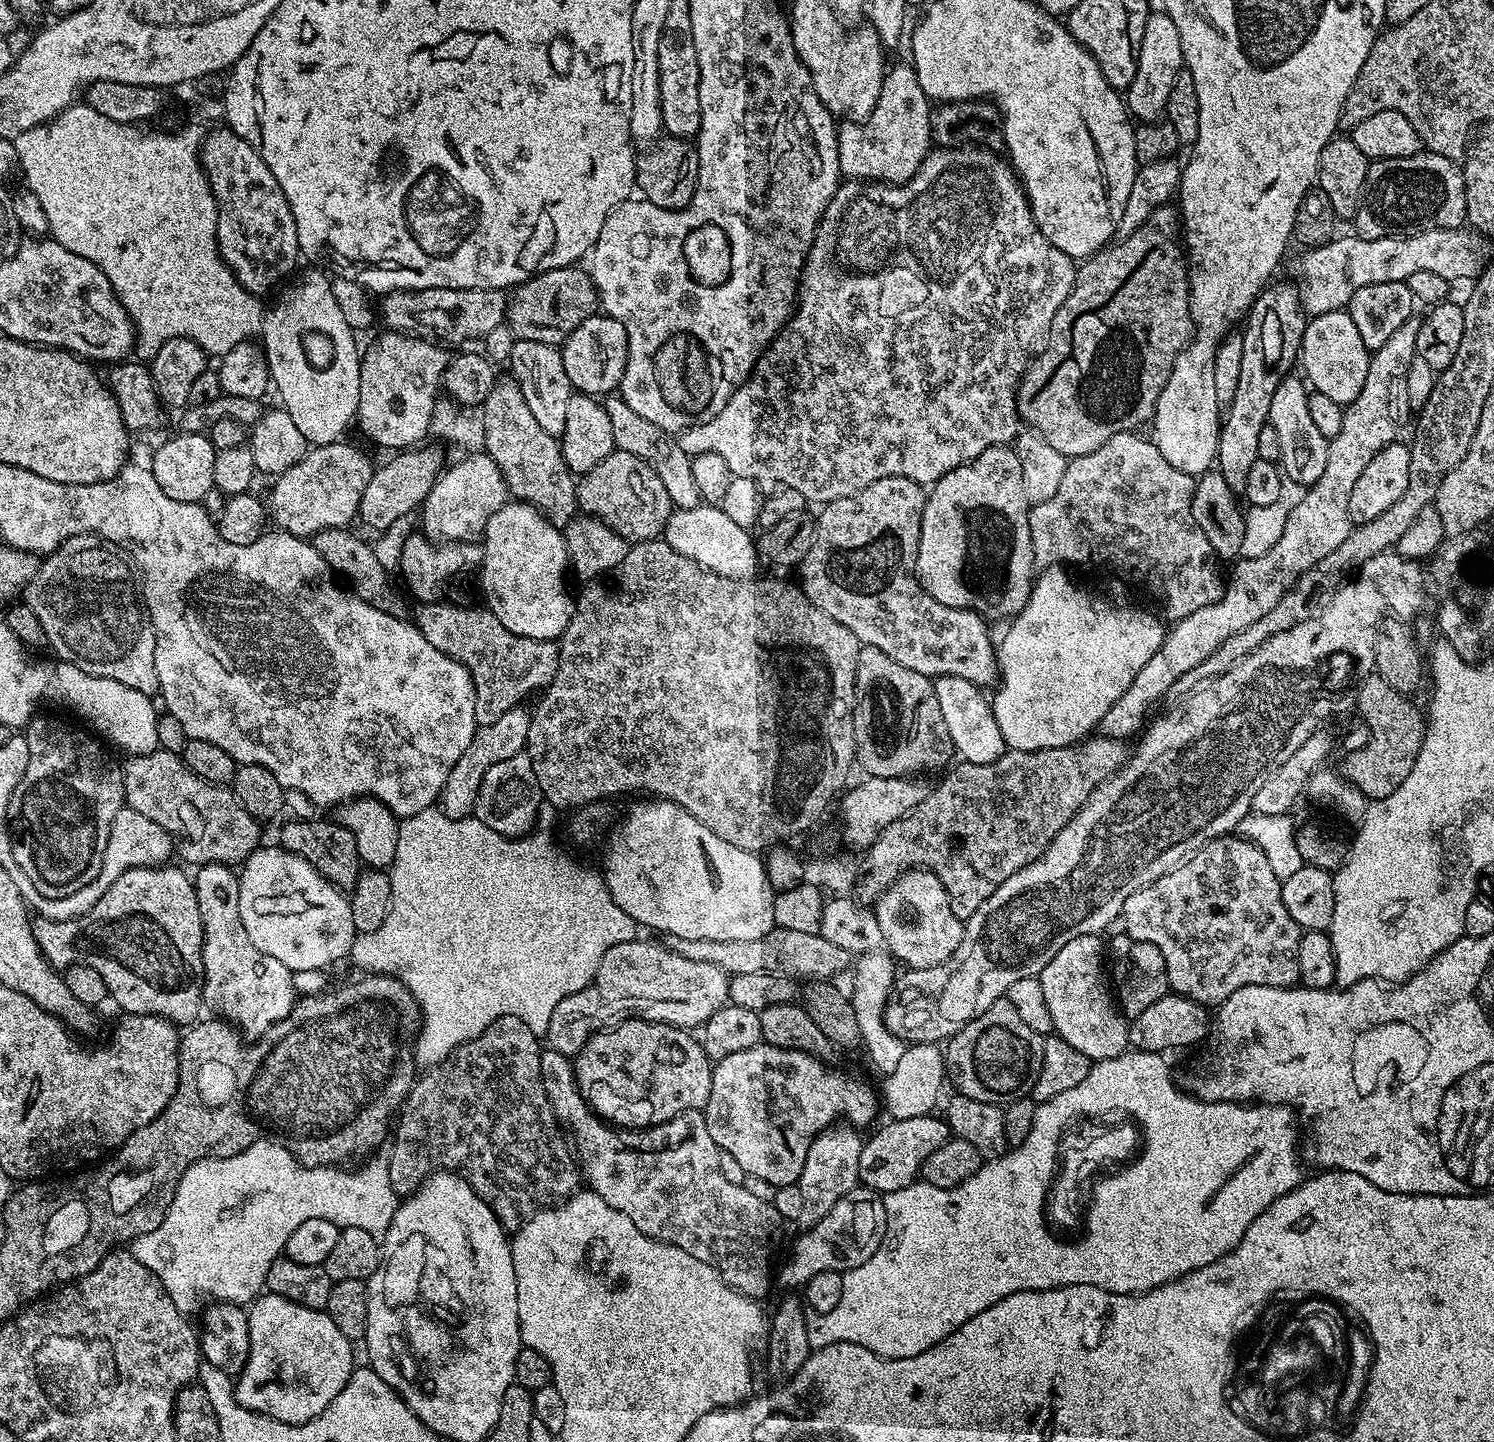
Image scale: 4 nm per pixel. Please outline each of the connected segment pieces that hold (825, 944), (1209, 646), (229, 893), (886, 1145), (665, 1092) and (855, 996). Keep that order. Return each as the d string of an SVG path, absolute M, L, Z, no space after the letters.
M775 926L766 934L762 934L762 938L754 938L750 942L730 942L714 938L678 938L665 935L662 943L670 951L682 954L682 958L690 958L694 962L710 962L732 976L774 974L793 978L808 976L804 978L831 981L836 978L832 976L838 975L850 964L850 953L828 941L819 931L803 932Z
M1410 318L1402 322L1390 338L1386 338L1381 348L1371 353L1361 393L1343 409L1342 428L1328 441L1326 470L1322 470L1322 478L1305 491L1308 493L1301 498L1300 504L1291 505L1281 538L1261 557L1240 558L1233 563L1237 564L1232 568L1232 577L1227 577L1224 593L1218 602L1202 606L1202 610L1194 610L1194 614L1171 625L1160 649L1152 655L1150 662L1146 662L1146 666L1142 666L1142 670L1138 670L1122 698L1106 710L1098 725L1099 735L1123 741L1127 741L1128 736L1135 737L1145 727L1144 715L1168 691L1171 693L1175 689L1184 674L1190 674L1190 670L1206 662L1210 654L1226 642L1226 638L1238 634L1238 630L1250 626L1250 622L1258 622L1262 614L1278 606L1297 578L1310 570L1313 560L1326 558L1330 550L1338 550L1338 546L1342 546L1346 534L1354 527L1350 518L1350 493L1354 491L1354 482L1358 482L1362 470L1370 466L1370 458L1374 458L1374 454L1388 444L1397 443L1399 436L1396 435L1403 430L1412 412L1407 401L1407 372L1411 360L1417 356L1419 329L1420 320Z
M202 864L195 872L194 887L200 907L198 920L204 936L204 949L200 955L204 960L202 972L207 979L209 976L220 983L219 1015L235 1025L245 1037L265 1036L296 1005L298 993L292 981L294 973L291 968L282 966L278 958L262 954L262 950L250 942L250 934L246 934L238 910L239 875L226 864Z
M936 1114L922 1117L893 1119L885 1128L880 1128L872 1137L863 1141L858 1166L859 1183L865 1188L873 1188L881 1194L902 1190L910 1186L919 1177L922 1162L950 1139L950 1129L943 1119Z
M624 1018L617 1024L620 1024L617 1028L608 1026L593 1031L574 1057L576 1085L584 1096L584 1103L595 1115L616 1126L635 1126L643 1130L681 1116L683 1112L704 1109L710 1098L713 1061L691 1031L643 1018Z
M884 950L861 953L857 957L857 964L853 965L852 992L850 999L854 1006L854 1014L858 1021L861 1041L866 1046L871 1062L882 1072L890 1075L902 1059L907 1045L899 1036L894 1035L884 1024L884 1007L888 1003L898 972L895 972L895 959Z

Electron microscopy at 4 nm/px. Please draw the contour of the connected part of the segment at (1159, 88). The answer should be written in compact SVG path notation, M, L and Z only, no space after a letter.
M1162 10L1149 13L1147 24L1143 28L1142 42L1139 46L1139 58L1136 62L1134 82L1126 89L1125 105L1129 113L1140 122L1153 123L1168 107L1171 87L1174 80L1183 71L1181 35L1174 20Z

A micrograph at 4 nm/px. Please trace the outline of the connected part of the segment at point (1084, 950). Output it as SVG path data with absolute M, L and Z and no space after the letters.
M1099 935L1079 936L1066 942L1066 946L1062 946L1058 950L1058 954L1054 954L1054 958L1050 958L1050 962L1041 970L1038 977L1042 986L1042 998L1048 1007L1055 1035L1070 1042L1070 1046L1074 1046L1074 1050L1082 1050L1082 1054L1086 1054L1088 1059L1093 1062L1112 1060L1115 1056L1121 1056L1129 1047L1129 1021L1122 1015L1117 1001L1110 991L1110 984L1106 979L1106 944L1105 941L1103 944L1100 939Z

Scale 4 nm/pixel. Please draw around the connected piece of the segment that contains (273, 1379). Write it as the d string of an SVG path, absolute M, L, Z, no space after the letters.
M264 1294L259 1297L247 1309L248 1325L250 1326L250 1354L246 1366L242 1369L238 1379L235 1381L236 1400L242 1408L248 1408L251 1412L260 1412L264 1416L270 1417L283 1424L305 1424L314 1419L318 1414L322 1414L322 1410L326 1410L326 1406L330 1406L330 1402L334 1402L334 1398L338 1398L338 1394L348 1385L354 1371L354 1363L352 1364L352 1348L353 1341L346 1338L346 1334L342 1334L342 1330L338 1330L338 1326L334 1326L334 1322L330 1322L327 1311L319 1308L307 1308L301 1304L290 1302L281 1296L273 1296Z

